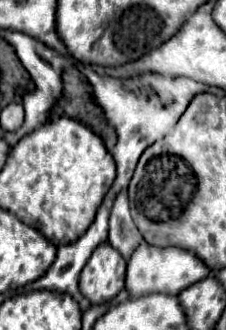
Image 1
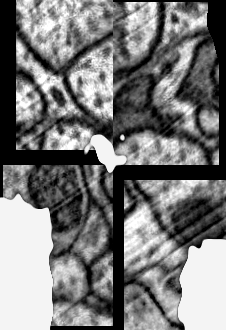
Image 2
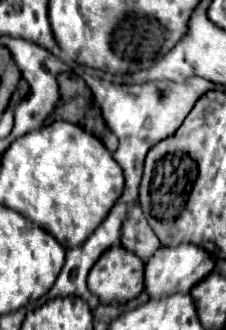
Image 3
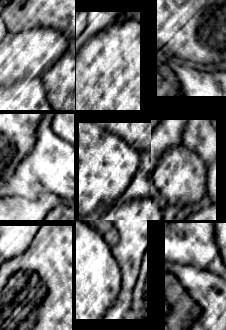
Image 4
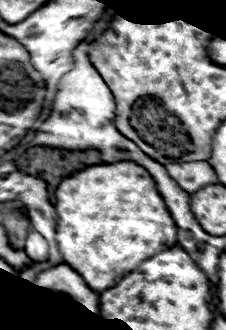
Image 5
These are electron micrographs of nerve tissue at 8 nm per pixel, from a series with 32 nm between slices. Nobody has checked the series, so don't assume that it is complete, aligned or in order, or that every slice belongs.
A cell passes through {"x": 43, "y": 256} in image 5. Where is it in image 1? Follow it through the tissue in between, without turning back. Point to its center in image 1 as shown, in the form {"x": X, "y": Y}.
{"x": 12, "y": 119}

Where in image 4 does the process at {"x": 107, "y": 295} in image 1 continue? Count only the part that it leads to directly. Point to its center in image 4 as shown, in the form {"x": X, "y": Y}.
{"x": 180, "y": 180}

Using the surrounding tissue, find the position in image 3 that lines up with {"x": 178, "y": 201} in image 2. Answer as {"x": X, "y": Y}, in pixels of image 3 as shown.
{"x": 157, "y": 12}

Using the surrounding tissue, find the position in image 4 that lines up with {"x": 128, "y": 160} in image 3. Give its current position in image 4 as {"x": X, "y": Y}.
{"x": 126, "y": 257}

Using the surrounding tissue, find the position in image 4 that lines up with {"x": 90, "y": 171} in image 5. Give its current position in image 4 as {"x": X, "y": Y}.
{"x": 99, "y": 242}

